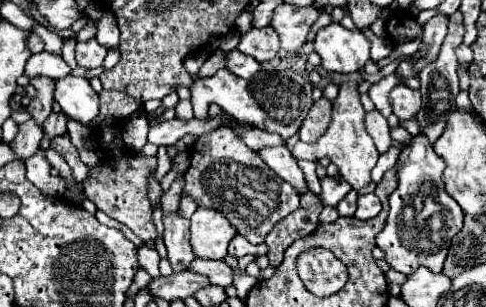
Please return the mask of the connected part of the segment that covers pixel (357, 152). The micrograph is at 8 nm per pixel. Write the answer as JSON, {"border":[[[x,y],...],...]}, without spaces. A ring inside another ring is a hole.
{"border":[[[346,82],[340,86],[340,94],[338,98],[332,102],[332,122],[328,126],[328,130],[312,144],[308,142],[296,142],[292,156],[294,158],[304,158],[304,160],[322,160],[328,158],[332,164],[338,166],[342,178],[354,188],[354,190],[362,190],[370,184],[370,172],[376,166],[378,160],[378,152],[374,148],[374,142],[370,138],[370,134],[366,132],[364,126],[364,116],[366,110],[360,104],[360,94],[356,92],[358,82]]]}

